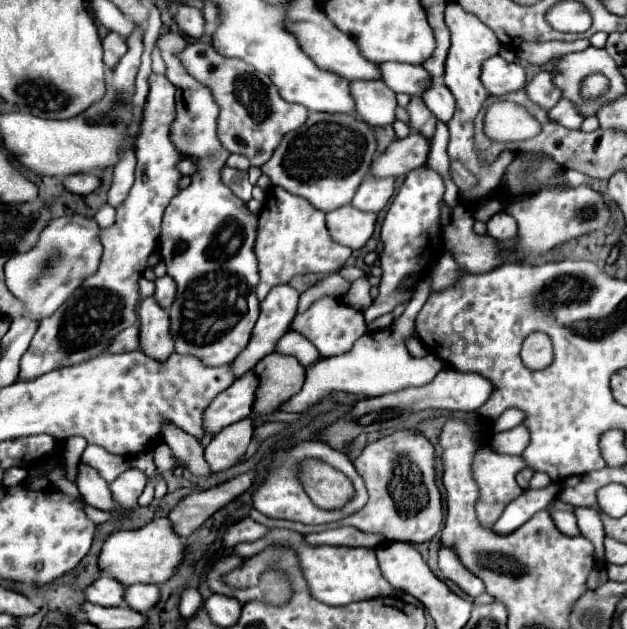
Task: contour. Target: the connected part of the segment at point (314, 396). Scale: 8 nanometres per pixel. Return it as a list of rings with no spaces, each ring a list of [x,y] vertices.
[[[429,276],[417,284],[417,290],[413,298],[407,302],[405,312],[399,318],[395,318],[391,326],[363,334],[355,342],[351,352],[345,352],[341,356],[329,356],[309,366],[303,388],[297,394],[293,394],[287,402],[283,402],[277,410],[303,412],[315,406],[317,402],[321,402],[331,392],[349,392],[349,394],[359,394],[359,396],[383,396],[383,394],[397,392],[409,386],[423,386],[425,382],[431,382],[431,378],[443,366],[441,358],[437,358],[435,354],[429,354],[425,358],[413,358],[405,346],[405,340],[415,333],[415,316],[425,304],[427,296],[429,296]]]

